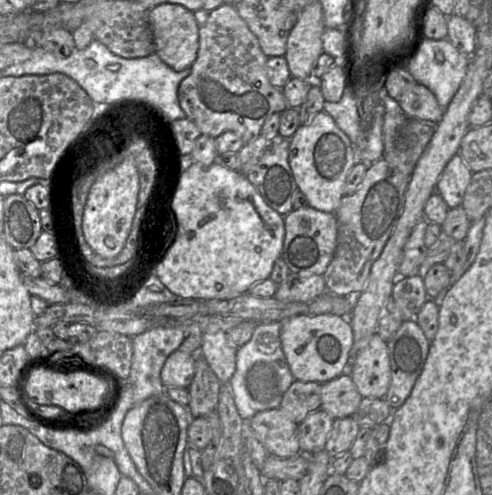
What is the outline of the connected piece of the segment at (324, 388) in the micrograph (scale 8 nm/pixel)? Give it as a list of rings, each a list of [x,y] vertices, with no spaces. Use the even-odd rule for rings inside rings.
[[[349,373],[321,384],[321,409],[331,418],[351,417],[356,412],[363,397]]]

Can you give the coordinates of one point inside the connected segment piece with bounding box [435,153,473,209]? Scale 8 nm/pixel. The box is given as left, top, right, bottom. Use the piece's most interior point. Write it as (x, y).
(454, 180)

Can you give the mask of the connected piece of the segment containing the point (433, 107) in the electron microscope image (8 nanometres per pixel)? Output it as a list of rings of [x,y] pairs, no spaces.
[[[415,84],[405,90],[397,104],[407,117],[423,122],[438,123],[444,113],[435,95],[421,84]]]

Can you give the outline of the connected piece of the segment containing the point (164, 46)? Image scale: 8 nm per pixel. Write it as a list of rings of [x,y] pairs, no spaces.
[[[163,3],[148,11],[155,52],[159,58],[176,72],[192,66],[199,48],[199,26],[192,11],[178,4]]]

